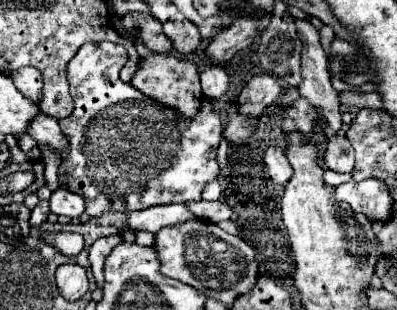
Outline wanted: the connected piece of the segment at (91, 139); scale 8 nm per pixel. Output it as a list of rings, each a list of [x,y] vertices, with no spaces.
[[[84,43],[78,53],[72,57],[70,65],[68,65],[68,83],[70,83],[70,95],[74,99],[74,111],[60,121],[60,127],[62,131],[68,135],[70,139],[70,155],[66,155],[66,159],[62,159],[60,167],[58,167],[58,181],[60,185],[68,187],[70,191],[78,193],[84,197],[86,201],[86,213],[90,217],[98,217],[106,211],[138,211],[138,209],[146,209],[146,207],[152,207],[152,205],[168,205],[168,203],[186,203],[186,201],[198,201],[202,199],[202,189],[208,181],[212,181],[218,173],[220,173],[220,167],[216,163],[216,151],[218,151],[218,143],[222,139],[222,121],[220,121],[220,113],[216,111],[216,101],[214,99],[204,99],[200,111],[198,111],[198,117],[194,119],[186,119],[180,111],[174,111],[172,107],[166,107],[150,97],[146,97],[142,91],[138,91],[136,87],[124,83],[120,79],[120,69],[126,65],[128,61],[128,53],[122,45],[116,45],[116,43]]]

